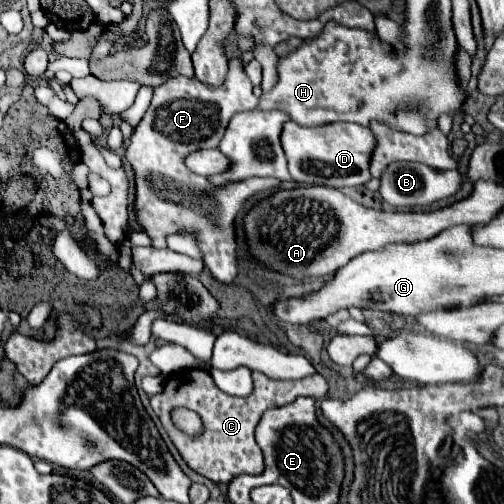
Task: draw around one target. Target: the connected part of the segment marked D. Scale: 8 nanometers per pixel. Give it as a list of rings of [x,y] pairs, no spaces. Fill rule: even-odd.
[[[285,122],[281,132],[281,146],[289,162],[289,174],[297,182],[319,184],[319,186],[361,186],[369,176],[369,156],[375,138],[369,128],[353,122],[331,122],[323,126],[299,126],[295,122]]]

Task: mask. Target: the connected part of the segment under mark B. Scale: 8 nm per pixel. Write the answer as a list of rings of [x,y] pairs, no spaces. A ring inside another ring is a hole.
[[[395,162],[381,174],[379,194],[393,206],[427,206],[441,198],[453,196],[461,186],[461,174],[457,170],[433,170],[419,162]]]

